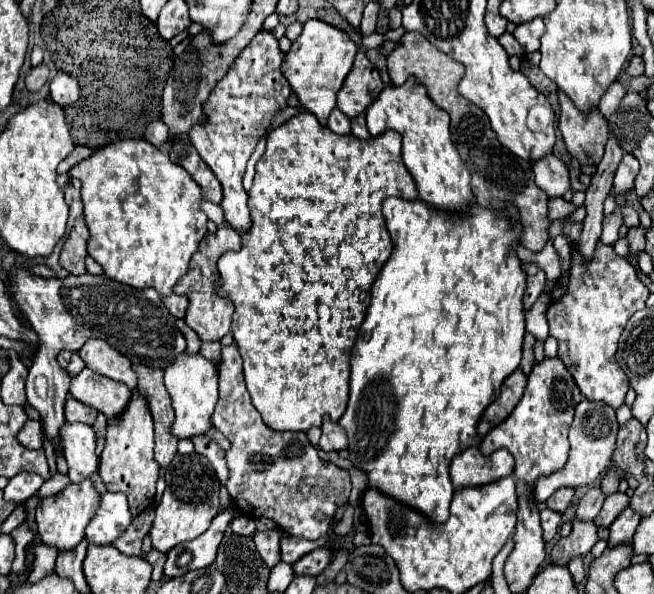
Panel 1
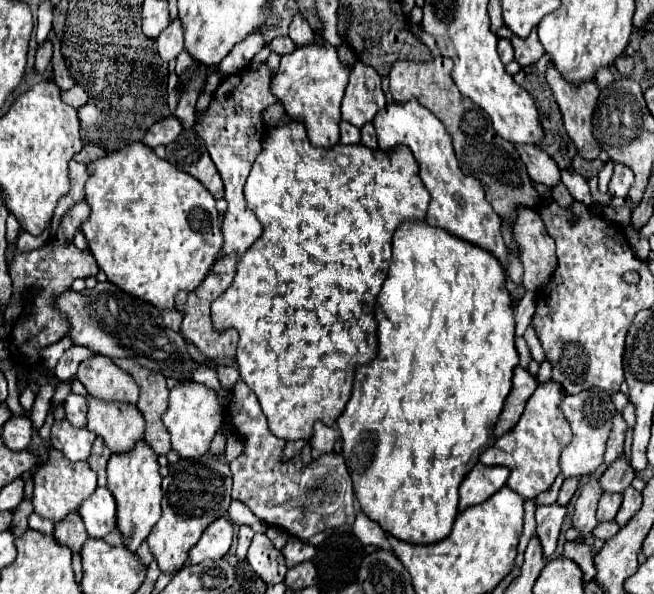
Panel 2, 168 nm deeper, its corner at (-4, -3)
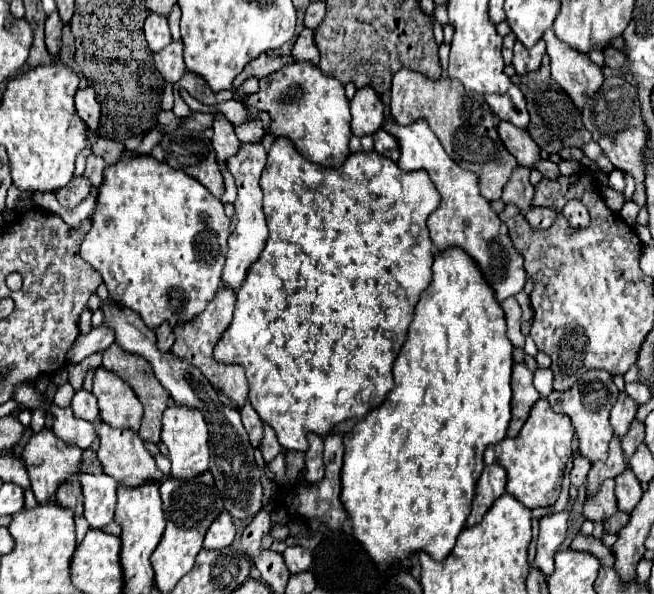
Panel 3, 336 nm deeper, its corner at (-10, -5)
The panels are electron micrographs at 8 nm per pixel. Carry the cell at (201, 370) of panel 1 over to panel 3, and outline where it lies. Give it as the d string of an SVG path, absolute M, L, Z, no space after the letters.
M170 406L162 418L162 442L168 446L168 458L172 462L170 476L174 478L190 478L208 470L210 462L210 448L208 448L208 424L198 408L188 406Z

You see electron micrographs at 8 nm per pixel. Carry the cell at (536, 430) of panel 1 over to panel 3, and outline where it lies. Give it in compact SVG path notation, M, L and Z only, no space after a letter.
M540 398L526 424L522 426L520 434L516 438L504 438L502 442L490 446L484 452L486 464L500 464L508 472L508 484L506 492L512 494L516 500L520 500L526 508L546 508L554 504L562 490L562 478L564 468L568 460L572 458L572 424L566 414L558 414L552 410L546 398Z

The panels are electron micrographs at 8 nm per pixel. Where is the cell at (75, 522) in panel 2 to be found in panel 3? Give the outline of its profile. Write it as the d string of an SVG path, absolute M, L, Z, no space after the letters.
M74 480L74 484L62 484L62 488L58 490L58 504L62 508L68 508L74 512L74 516L82 516L84 508L82 508L82 490L80 490L80 482Z

